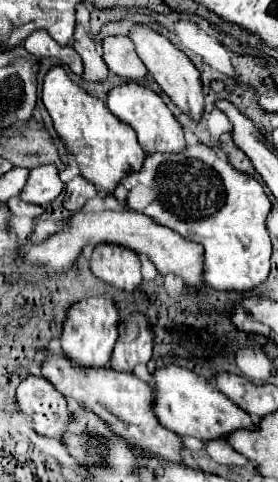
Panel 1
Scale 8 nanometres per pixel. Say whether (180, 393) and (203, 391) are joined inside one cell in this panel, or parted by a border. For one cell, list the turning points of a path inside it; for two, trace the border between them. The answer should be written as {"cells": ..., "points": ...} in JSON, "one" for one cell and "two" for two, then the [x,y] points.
{"cells":"one","points":[[192,391]]}

